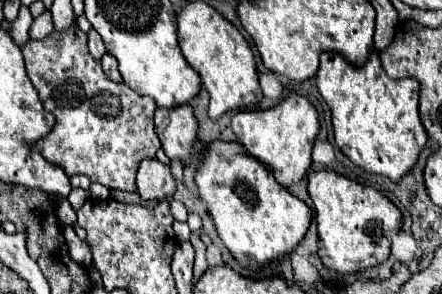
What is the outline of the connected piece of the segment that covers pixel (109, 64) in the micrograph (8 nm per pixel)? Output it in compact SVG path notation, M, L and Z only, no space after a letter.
M105 53L101 57L101 65L105 69L105 75L109 75L113 81L121 81L121 75L119 75L119 69L117 69L117 59L109 53Z

